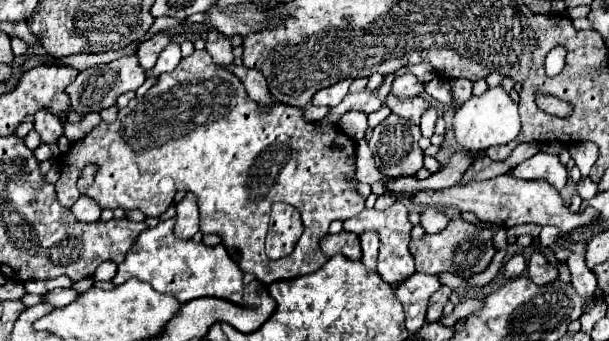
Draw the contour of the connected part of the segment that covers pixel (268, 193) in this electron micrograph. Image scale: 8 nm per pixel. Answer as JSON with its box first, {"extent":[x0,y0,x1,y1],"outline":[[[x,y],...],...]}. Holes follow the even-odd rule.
{"extent":[55,50,365,286],"outline":[[[195,50],[189,58],[183,58],[173,72],[161,74],[145,96],[133,98],[123,110],[119,110],[113,124],[101,122],[59,156],[61,176],[55,182],[55,192],[61,206],[71,208],[81,198],[75,182],[81,168],[89,162],[97,164],[99,170],[85,196],[93,198],[101,210],[141,210],[145,216],[157,218],[173,204],[175,192],[191,192],[197,198],[201,232],[221,236],[221,244],[237,262],[239,270],[243,274],[253,274],[265,286],[275,280],[297,278],[319,270],[327,262],[327,256],[321,260],[319,238],[327,234],[331,220],[357,216],[365,204],[347,182],[347,178],[355,176],[355,140],[345,136],[339,128],[315,132],[313,122],[303,120],[301,108],[277,104],[275,108],[261,110],[261,106],[247,96],[239,78],[227,68],[215,66],[207,50]],[[273,202],[295,206],[301,212],[305,226],[293,254],[281,260],[267,260],[265,256],[267,218]]]}

